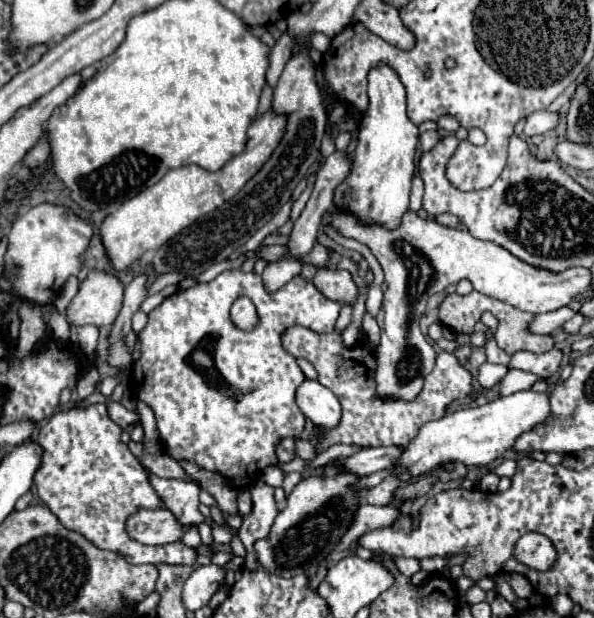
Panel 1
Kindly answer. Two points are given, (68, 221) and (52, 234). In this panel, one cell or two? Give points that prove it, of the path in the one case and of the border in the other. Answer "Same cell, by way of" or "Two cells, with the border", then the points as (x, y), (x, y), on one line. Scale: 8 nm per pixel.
Same cell, by way of (56, 222)

